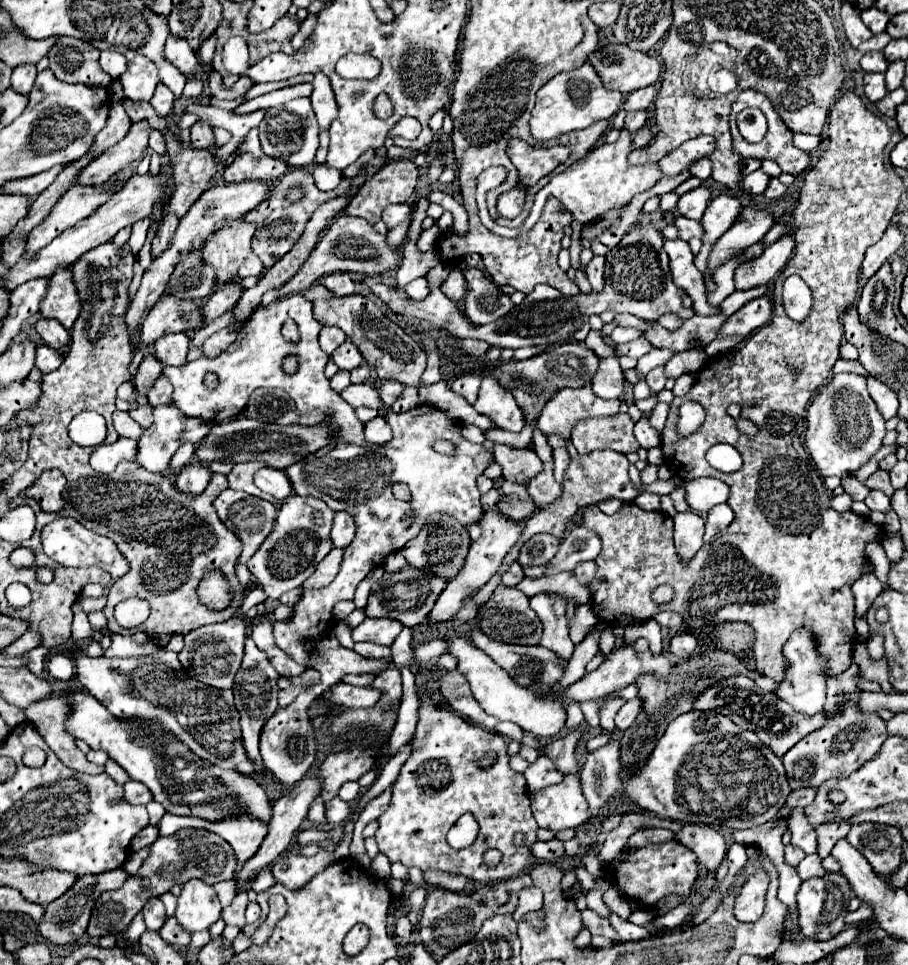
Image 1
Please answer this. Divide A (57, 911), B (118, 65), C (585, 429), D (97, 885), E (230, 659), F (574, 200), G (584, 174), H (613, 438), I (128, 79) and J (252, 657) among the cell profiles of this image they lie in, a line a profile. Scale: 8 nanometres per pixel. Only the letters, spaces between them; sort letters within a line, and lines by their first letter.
A D
B
C H
E
F G
I
J

